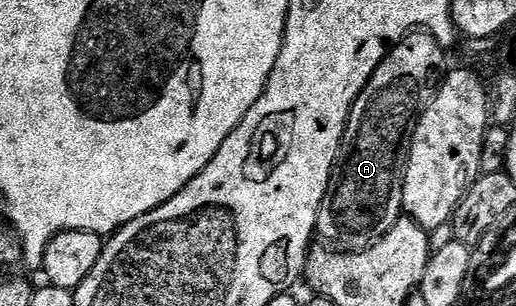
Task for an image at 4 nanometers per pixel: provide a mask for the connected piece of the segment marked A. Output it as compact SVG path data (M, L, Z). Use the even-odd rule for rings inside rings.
M413 33L407 35L397 47L393 47L391 53L380 62L378 69L374 69L370 81L352 106L340 146L340 157L316 218L316 235L324 238L321 240L325 244L340 249L363 249L381 239L402 218L404 168L408 166L408 154L418 121L444 82L446 68L449 66L444 55L447 55L446 49L435 37L427 33Z

